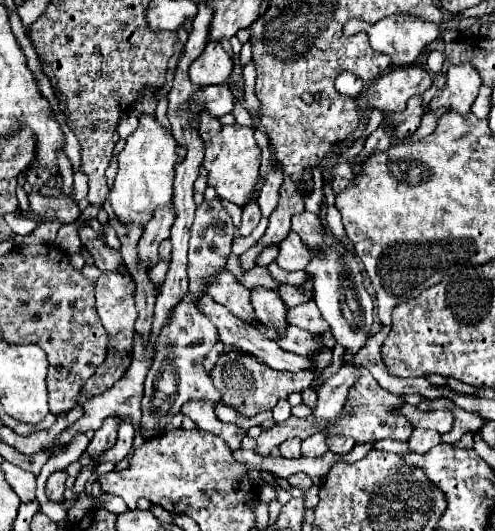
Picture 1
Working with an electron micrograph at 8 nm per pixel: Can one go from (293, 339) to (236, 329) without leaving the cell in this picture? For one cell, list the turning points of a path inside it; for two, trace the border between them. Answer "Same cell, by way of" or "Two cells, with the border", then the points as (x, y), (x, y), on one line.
Two cells, with the border (251, 324), (255, 329), (262, 331), (268, 336), (271, 341), (278, 342), (279, 347), (282, 347), (285, 351), (309, 357)

